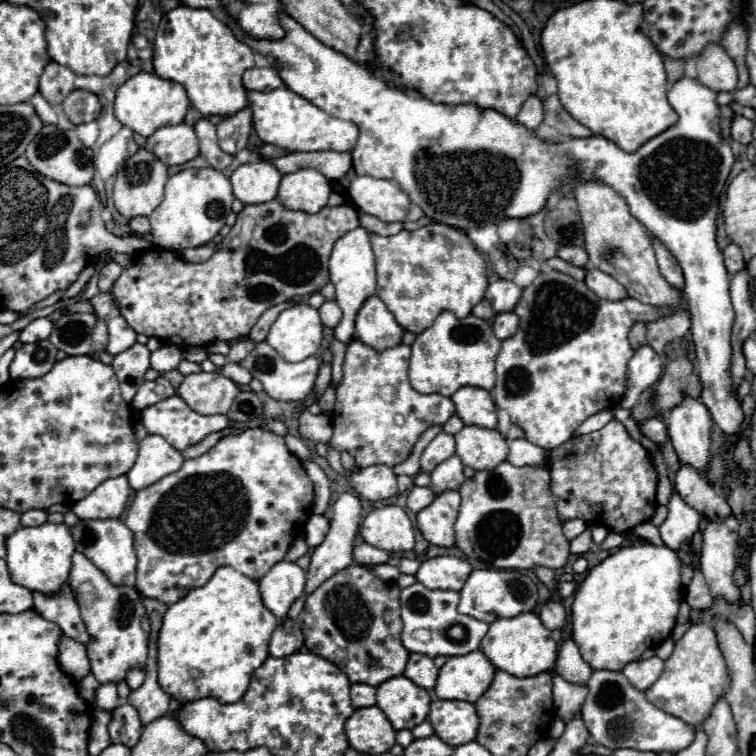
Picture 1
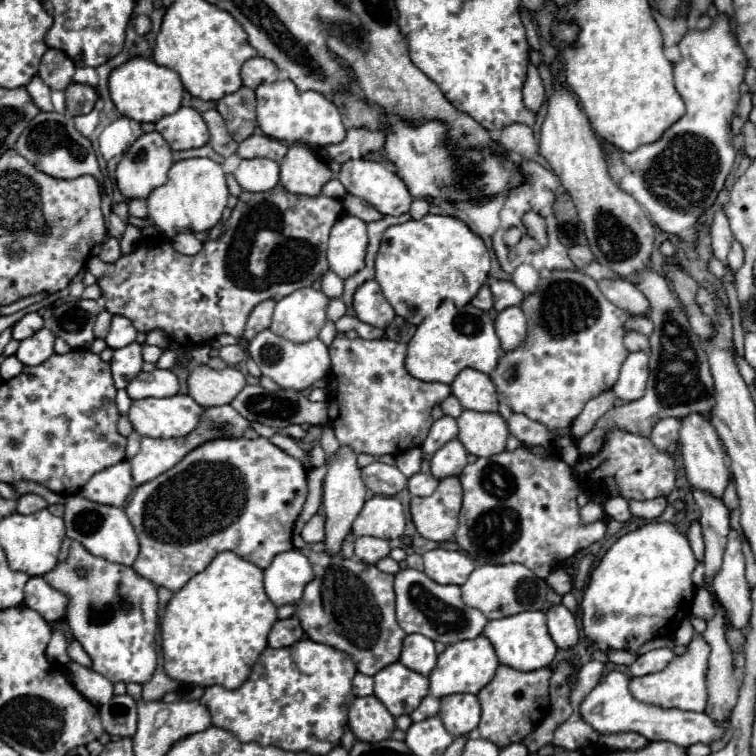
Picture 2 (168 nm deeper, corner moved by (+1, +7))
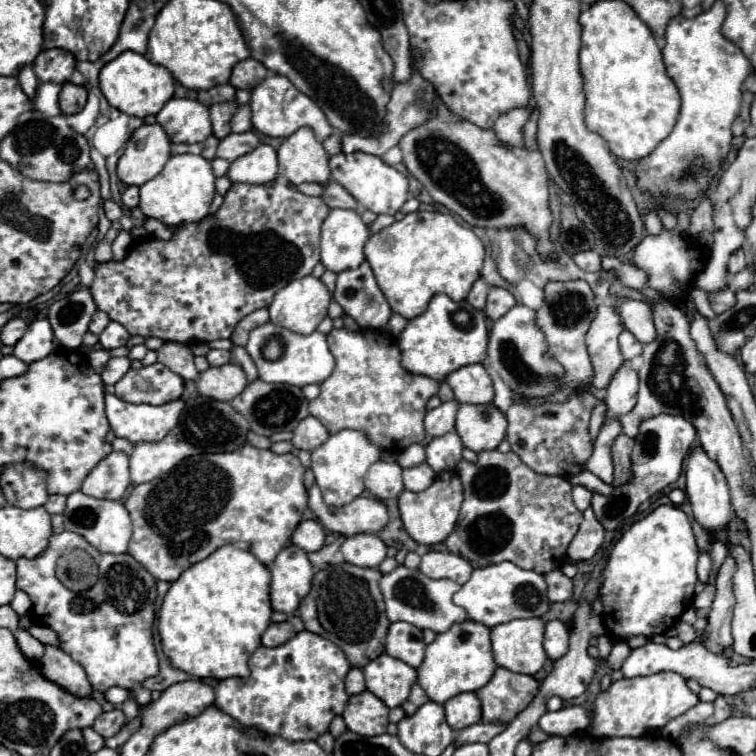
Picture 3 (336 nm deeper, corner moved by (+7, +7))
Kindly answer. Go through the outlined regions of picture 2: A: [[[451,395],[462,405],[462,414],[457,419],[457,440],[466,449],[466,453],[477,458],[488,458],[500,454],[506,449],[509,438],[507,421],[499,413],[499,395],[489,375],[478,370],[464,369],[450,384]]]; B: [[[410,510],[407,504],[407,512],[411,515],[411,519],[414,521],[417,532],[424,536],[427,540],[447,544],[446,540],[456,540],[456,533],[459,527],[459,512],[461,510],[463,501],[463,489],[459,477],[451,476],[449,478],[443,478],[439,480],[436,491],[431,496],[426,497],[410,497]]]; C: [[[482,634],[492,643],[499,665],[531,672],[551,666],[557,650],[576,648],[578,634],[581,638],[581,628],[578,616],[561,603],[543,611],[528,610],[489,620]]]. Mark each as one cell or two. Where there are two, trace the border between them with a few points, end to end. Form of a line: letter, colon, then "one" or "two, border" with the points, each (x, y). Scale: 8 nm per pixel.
A: two, border (463, 410), (473, 409), (475, 411), (498, 413)
B: one
C: two, border (545, 610), (547, 631), (558, 649)

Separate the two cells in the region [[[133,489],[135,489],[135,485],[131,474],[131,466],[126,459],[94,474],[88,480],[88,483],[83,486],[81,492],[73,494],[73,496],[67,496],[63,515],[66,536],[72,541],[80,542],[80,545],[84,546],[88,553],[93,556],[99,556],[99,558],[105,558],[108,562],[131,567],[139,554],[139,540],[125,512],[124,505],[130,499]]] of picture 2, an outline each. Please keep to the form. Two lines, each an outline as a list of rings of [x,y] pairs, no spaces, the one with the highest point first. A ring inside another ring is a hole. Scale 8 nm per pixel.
[[[126,459],[97,472],[79,492],[96,504],[123,507],[135,489],[130,463]]]
[[[79,493],[73,494],[73,496],[67,496],[63,520],[66,536],[72,541],[80,542],[89,554],[122,566],[131,567],[134,564],[139,554],[139,540],[124,506],[96,504]]]

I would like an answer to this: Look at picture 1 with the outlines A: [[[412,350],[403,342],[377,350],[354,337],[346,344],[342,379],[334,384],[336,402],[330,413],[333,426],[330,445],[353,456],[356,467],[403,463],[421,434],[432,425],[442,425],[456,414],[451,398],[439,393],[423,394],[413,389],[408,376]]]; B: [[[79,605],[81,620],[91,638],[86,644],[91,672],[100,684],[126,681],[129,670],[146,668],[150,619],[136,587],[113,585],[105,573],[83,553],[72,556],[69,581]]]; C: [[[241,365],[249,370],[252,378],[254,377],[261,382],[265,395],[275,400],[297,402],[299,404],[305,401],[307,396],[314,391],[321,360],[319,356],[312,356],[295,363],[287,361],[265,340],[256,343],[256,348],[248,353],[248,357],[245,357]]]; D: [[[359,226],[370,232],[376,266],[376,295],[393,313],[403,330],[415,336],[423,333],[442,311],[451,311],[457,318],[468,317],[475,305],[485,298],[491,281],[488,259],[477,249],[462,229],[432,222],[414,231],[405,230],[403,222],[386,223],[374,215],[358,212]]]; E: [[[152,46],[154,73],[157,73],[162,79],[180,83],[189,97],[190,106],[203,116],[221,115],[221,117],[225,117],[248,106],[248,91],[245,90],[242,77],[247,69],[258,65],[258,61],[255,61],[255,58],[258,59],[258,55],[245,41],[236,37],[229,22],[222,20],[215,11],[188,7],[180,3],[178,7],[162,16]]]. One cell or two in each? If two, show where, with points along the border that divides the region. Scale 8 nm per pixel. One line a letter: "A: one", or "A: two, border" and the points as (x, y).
A: one
B: one
C: one
D: two, border (403, 228), (395, 234), (370, 234)
E: one

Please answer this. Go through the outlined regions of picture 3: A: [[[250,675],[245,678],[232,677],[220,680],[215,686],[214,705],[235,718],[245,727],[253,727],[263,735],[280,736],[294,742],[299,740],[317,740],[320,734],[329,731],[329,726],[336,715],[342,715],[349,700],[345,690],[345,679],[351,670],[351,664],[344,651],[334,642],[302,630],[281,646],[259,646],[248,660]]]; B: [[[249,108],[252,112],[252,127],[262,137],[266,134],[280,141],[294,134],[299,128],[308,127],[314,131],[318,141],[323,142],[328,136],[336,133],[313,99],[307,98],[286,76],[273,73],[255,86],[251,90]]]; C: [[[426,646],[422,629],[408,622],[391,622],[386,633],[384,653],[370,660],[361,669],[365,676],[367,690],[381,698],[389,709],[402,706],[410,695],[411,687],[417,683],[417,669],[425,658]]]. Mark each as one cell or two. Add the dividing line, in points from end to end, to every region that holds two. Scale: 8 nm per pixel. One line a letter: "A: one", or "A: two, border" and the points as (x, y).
A: one
B: one
C: two, border (384, 653), (397, 657), (416, 669)

